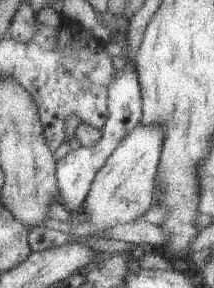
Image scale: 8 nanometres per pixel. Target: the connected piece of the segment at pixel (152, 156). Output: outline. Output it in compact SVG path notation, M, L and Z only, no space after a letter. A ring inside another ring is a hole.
M140 122L119 142L106 164L97 172L83 204L83 213L89 214L89 221L95 227L109 229L117 224L135 221L155 203L155 180L165 136L163 123L145 125Z

